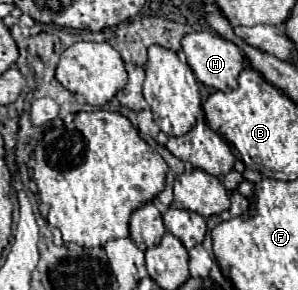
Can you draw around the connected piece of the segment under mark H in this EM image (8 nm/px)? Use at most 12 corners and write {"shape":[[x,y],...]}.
{"shape":[[210,31],[188,33],[182,51],[200,83],[238,87],[242,51]]}

